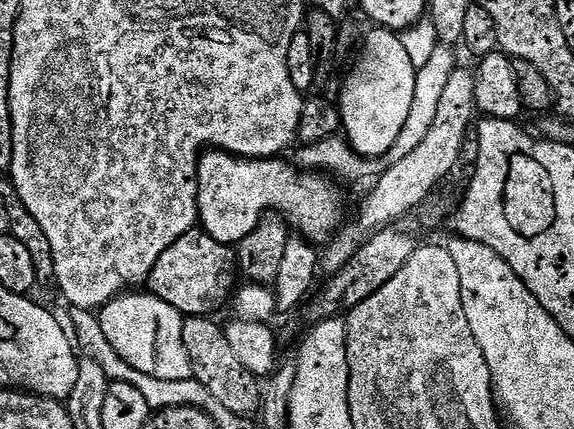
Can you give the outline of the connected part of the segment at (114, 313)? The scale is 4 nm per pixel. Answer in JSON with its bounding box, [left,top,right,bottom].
[100,293,193,381]

